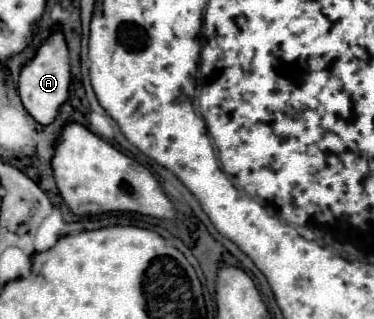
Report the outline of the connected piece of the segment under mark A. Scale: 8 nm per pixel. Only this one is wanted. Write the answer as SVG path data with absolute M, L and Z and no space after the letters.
M55 31L35 53L33 61L21 69L19 77L19 95L29 111L29 115L41 123L51 125L61 109L61 105L69 97L69 85L71 85L71 65L69 65L69 51L63 35Z

